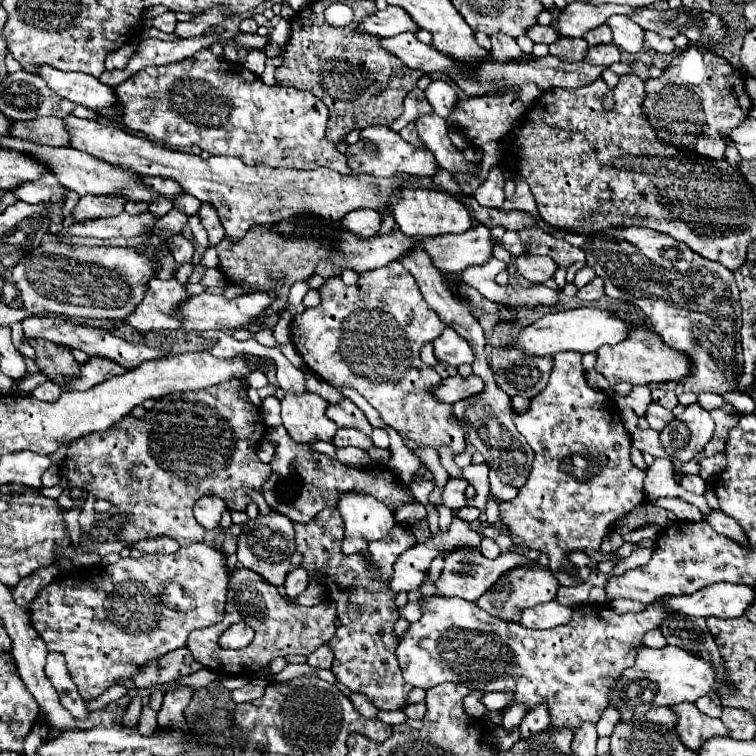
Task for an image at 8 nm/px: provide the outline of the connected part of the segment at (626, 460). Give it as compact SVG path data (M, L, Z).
M558 352L554 354L554 368L552 368L552 374L550 374L550 380L548 380L548 386L536 396L532 398L532 404L526 412L516 412L512 410L512 420L518 428L518 432L528 440L530 448L536 452L536 458L534 458L534 466L530 470L530 476L526 480L526 484L518 490L518 496L514 500L508 500L508 502L500 502L500 516L502 516L502 522L512 530L512 534L520 536L528 548L532 550L540 550L540 552L546 552L548 558L550 558L550 570L552 572L568 572L568 574L574 574L576 568L568 568L568 554L574 552L574 550L600 550L600 544L604 540L604 536L608 536L614 528L614 524L624 518L630 510L634 510L638 504L642 504L646 500L644 496L644 478L646 478L646 472L636 468L634 462L630 460L630 434L624 430L622 426L622 420L620 420L620 414L614 406L610 406L608 402L612 402L610 396L606 396L604 392L598 392L594 388L590 388L584 380L584 370L582 370L582 354L574 354L574 352Z

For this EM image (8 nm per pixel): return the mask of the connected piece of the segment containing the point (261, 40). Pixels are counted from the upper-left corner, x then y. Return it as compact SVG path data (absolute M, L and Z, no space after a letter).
M238 32L238 34L234 36L234 40L236 40L236 44L240 44L242 48L258 48L258 50L262 50L262 48L266 46L266 42L268 42L268 38L264 38L264 36L244 34L244 32Z

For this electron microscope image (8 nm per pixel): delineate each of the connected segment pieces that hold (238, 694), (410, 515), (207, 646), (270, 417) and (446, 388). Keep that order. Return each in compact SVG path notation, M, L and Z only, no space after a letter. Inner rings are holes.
M246 684L244 688L238 688L238 690L232 690L232 700L236 702L236 704L240 704L240 702L252 702L252 700L256 700L256 698L260 698L262 696L262 686L258 686L258 684Z
M407 504L406 506L398 509L394 516L396 522L401 525L412 525L417 521L425 519L427 515L426 509L421 504Z
M236 568L228 582L228 600L226 600L226 616L222 622L206 628L194 630L188 636L188 650L192 656L204 664L208 670L226 676L246 676L264 670L274 658L290 656L290 654L312 654L318 646L326 644L334 636L334 620L336 620L336 604L332 600L324 600L318 606L306 608L298 604L288 604L278 590L262 582L260 574L254 574L246 568ZM236 622L246 622L254 628L256 636L248 648L240 652L226 652L218 646L218 638Z
M278 396L264 398L260 412L262 412L262 420L264 420L266 426L276 426L276 424L282 422L280 420L280 400L278 400Z
M452 376L452 378L444 378L444 382L440 382L438 386L434 386L430 390L430 394L438 400L438 402L446 402L446 404L454 404L462 398L468 398L472 394L478 394L482 392L482 386L484 382L478 378L478 376L468 376L468 378L462 378L462 376Z

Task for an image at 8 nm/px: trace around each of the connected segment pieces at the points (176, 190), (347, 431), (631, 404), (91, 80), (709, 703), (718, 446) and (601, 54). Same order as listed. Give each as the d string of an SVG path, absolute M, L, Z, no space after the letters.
M146 176L142 178L142 184L158 194L164 194L164 196L176 196L176 194L182 194L184 190L178 186L178 182L174 180L168 180L168 178L158 178L158 176Z
M338 428L332 444L334 446L356 446L356 448L362 448L364 452L368 452L372 446L372 440L368 434L356 430L356 428Z
M634 386L630 394L622 396L622 394L614 394L614 400L620 408L632 408L640 418L646 414L646 408L648 404L652 402L652 396L650 396L650 388L648 386Z
M38 66L36 72L56 94L62 98L82 104L90 110L100 110L106 106L114 106L114 90L102 84L98 78L82 72L62 72L52 66Z
M708 692L706 696L698 698L694 704L708 716L720 716L722 714L722 702L720 702L716 692Z
M722 404L720 408L712 410L710 414L712 414L714 422L716 422L716 430L714 430L712 440L704 448L704 456L708 456L708 458L718 454L718 452L724 452L726 438L728 438L730 430L738 424L738 418L740 418L740 414L736 412L736 408L732 404Z
M614 44L592 46L584 60L590 64L596 64L596 66L610 66L612 62L620 62L620 50Z

